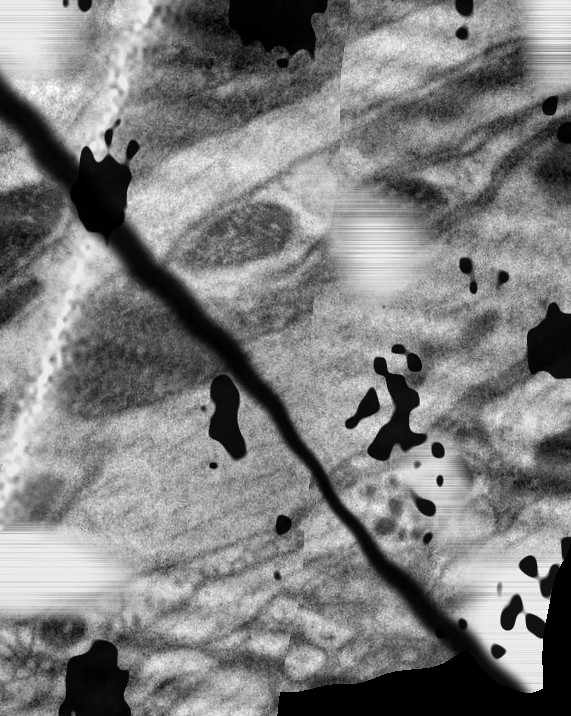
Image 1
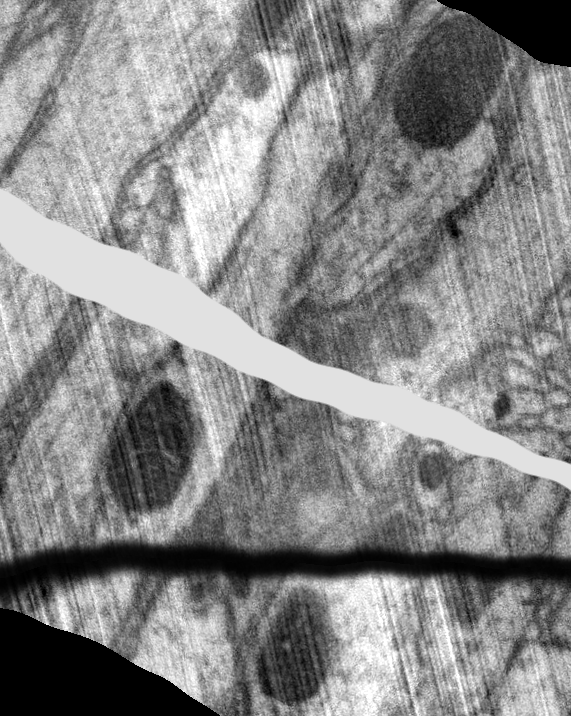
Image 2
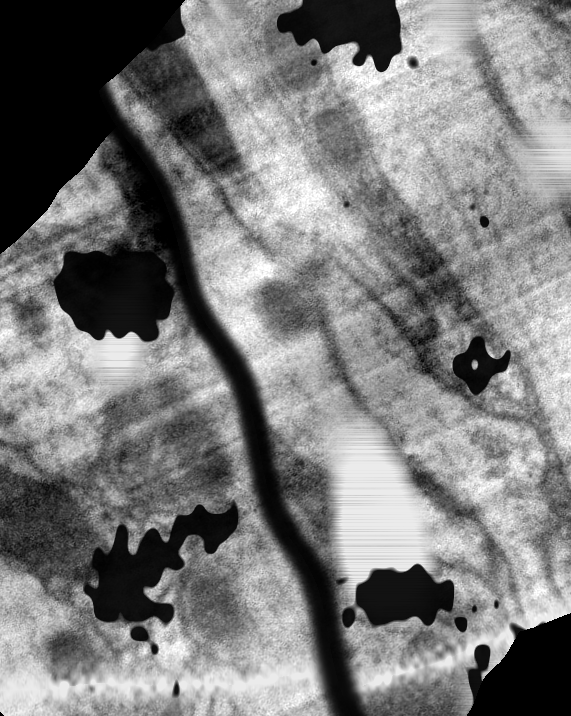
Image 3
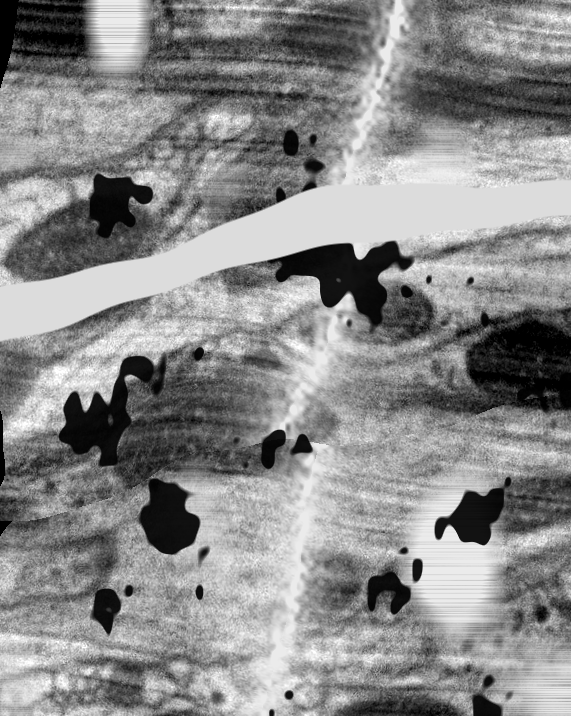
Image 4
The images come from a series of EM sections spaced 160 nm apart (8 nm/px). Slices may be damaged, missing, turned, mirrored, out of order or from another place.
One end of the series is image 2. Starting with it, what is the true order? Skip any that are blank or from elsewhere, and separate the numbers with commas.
2, 3, 4, 1

